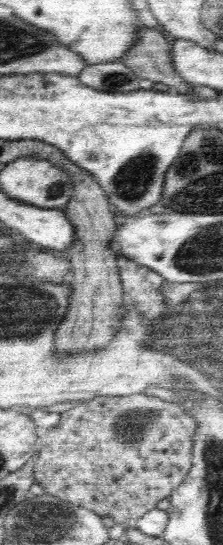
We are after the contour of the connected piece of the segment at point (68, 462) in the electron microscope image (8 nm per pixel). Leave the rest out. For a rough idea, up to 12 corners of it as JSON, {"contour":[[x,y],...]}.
{"contour":[[101,396],[43,431],[45,492],[131,524],[193,466],[195,422]]}

